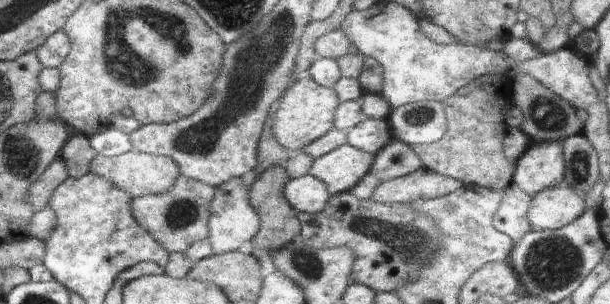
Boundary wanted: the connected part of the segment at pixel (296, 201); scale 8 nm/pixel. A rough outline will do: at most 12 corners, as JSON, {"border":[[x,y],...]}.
{"border":[[310,173],[289,179],[284,193],[297,212],[320,213],[332,197]]}

